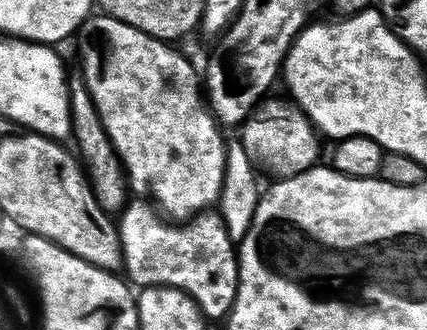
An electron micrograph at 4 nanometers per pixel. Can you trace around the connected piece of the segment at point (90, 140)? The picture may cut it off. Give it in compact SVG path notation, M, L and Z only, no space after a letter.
M82 80L73 81L70 86L70 93L72 96L74 142L80 145L78 154L86 167L86 177L92 187L92 191L96 194L96 199L101 208L113 216L119 215L121 212L127 211L130 205L130 199L128 199L130 179L125 171L123 162L120 160L120 154L106 132L104 122L100 119L100 114L92 102L92 97L88 94L86 83Z

